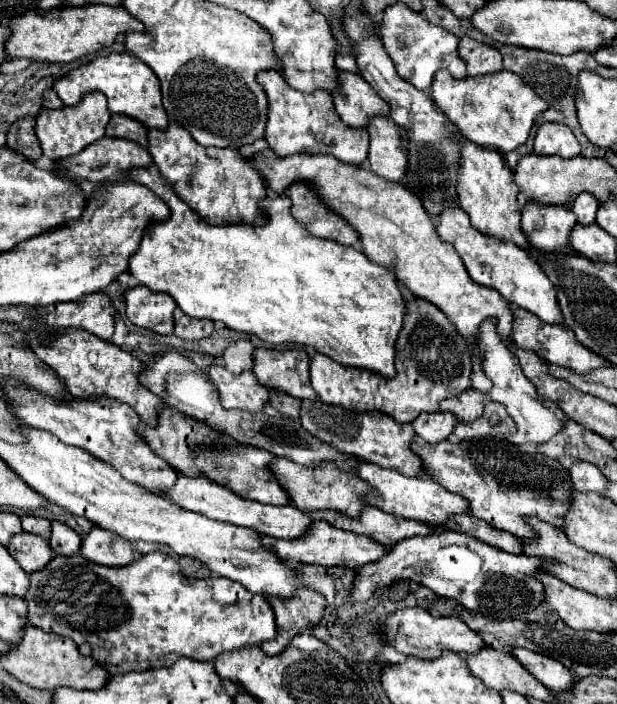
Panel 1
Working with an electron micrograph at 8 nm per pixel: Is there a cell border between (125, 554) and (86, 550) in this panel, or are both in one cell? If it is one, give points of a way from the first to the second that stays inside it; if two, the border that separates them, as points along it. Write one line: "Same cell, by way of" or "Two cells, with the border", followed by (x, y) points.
Same cell, by way of (119, 560)

